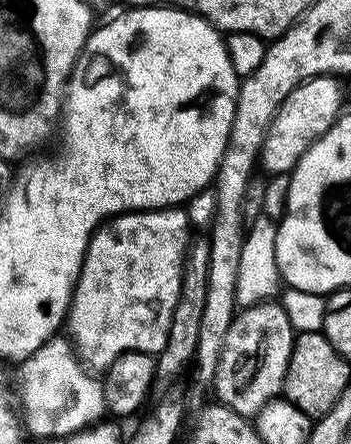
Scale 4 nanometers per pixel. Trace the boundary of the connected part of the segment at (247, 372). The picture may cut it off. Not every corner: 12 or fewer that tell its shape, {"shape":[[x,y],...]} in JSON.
{"shape":[[282,304],[232,317],[213,382],[248,419],[282,394],[293,340]]}

